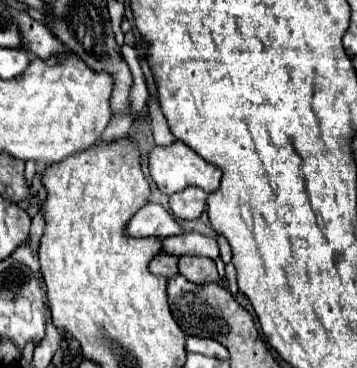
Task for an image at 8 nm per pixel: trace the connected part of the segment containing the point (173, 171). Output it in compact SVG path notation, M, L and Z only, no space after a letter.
M177 140L171 146L155 146L153 152L149 154L149 170L151 170L151 176L153 176L155 184L159 186L159 190L165 192L167 196L171 196L187 186L199 186L205 192L215 192L221 184L221 170L215 164L205 162L195 150L191 150L181 140Z

